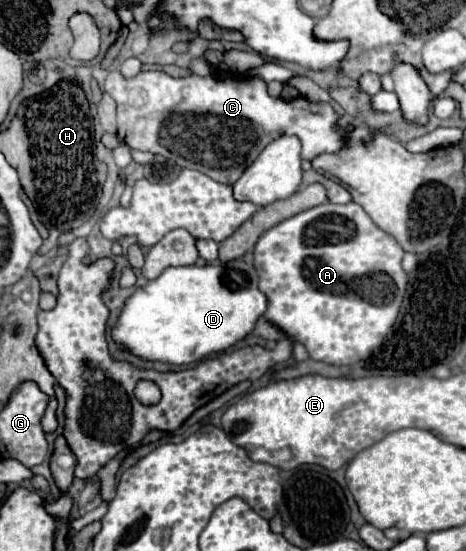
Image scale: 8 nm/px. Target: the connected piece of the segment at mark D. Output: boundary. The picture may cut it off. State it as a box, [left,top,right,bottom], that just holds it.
[111,260,267,366]

